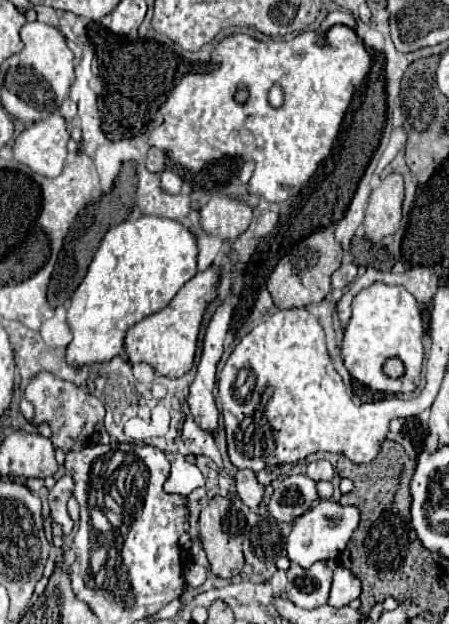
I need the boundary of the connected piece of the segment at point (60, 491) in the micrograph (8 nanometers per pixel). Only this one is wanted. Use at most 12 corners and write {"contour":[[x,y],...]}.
{"contour":[[64,474],[48,494],[52,520],[70,534],[66,502],[72,496],[72,476]]}

